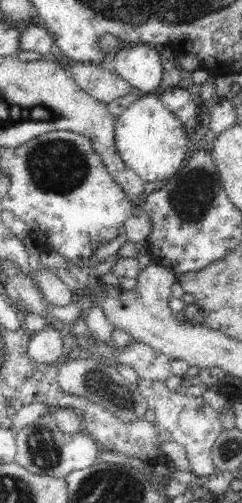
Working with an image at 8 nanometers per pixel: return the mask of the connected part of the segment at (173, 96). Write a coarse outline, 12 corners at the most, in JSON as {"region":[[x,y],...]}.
{"region":[[175,87],[159,98],[186,135],[199,124],[196,90]]}

